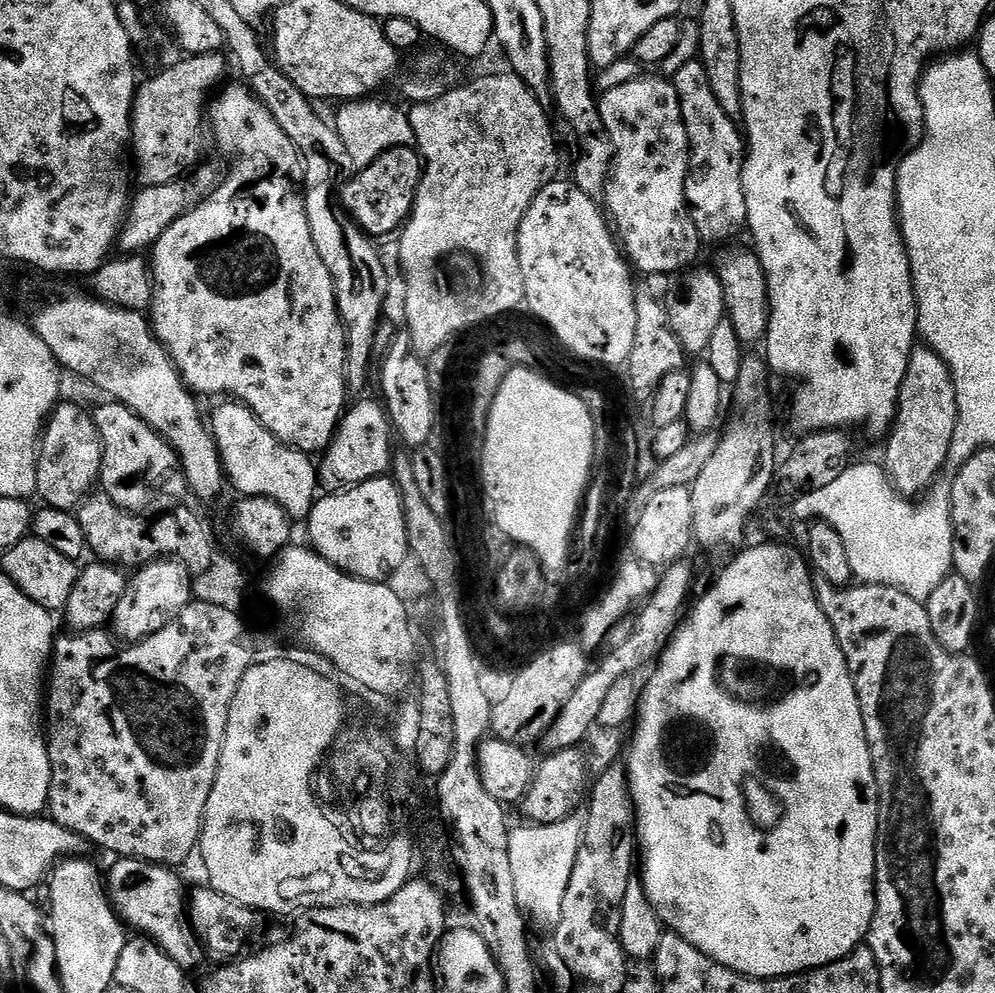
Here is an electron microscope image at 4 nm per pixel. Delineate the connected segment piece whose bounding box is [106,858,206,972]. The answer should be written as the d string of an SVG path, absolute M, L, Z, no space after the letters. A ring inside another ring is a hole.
M120 858L115 862L112 869L107 869L106 887L117 915L133 933L155 941L178 966L194 972L206 960L206 952L188 919L186 888L179 873L149 860Z

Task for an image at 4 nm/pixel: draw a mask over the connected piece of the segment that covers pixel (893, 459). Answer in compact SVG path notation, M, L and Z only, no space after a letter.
M913 347L910 362L906 366L906 378L902 378L898 394L896 419L886 437L888 445L884 448L882 459L889 480L900 493L916 498L937 483L936 475L948 464L957 422L956 387L946 362L930 347Z

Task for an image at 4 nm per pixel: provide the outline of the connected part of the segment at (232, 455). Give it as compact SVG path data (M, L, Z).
M228 398L217 404L220 405L213 410L212 420L210 416L210 431L216 439L216 448L220 451L220 464L224 467L227 483L233 484L240 491L238 493L241 497L261 496L272 499L293 521L307 521L318 499L318 468L313 457L274 438L274 434L270 434L270 430L266 430L266 426L262 426L258 417L239 400Z

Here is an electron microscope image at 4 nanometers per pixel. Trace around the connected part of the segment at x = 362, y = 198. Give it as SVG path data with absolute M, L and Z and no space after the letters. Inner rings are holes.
M408 145L386 151L368 167L355 173L344 184L341 200L353 220L373 238L393 234L410 217L417 188L423 176L423 159L419 151Z

